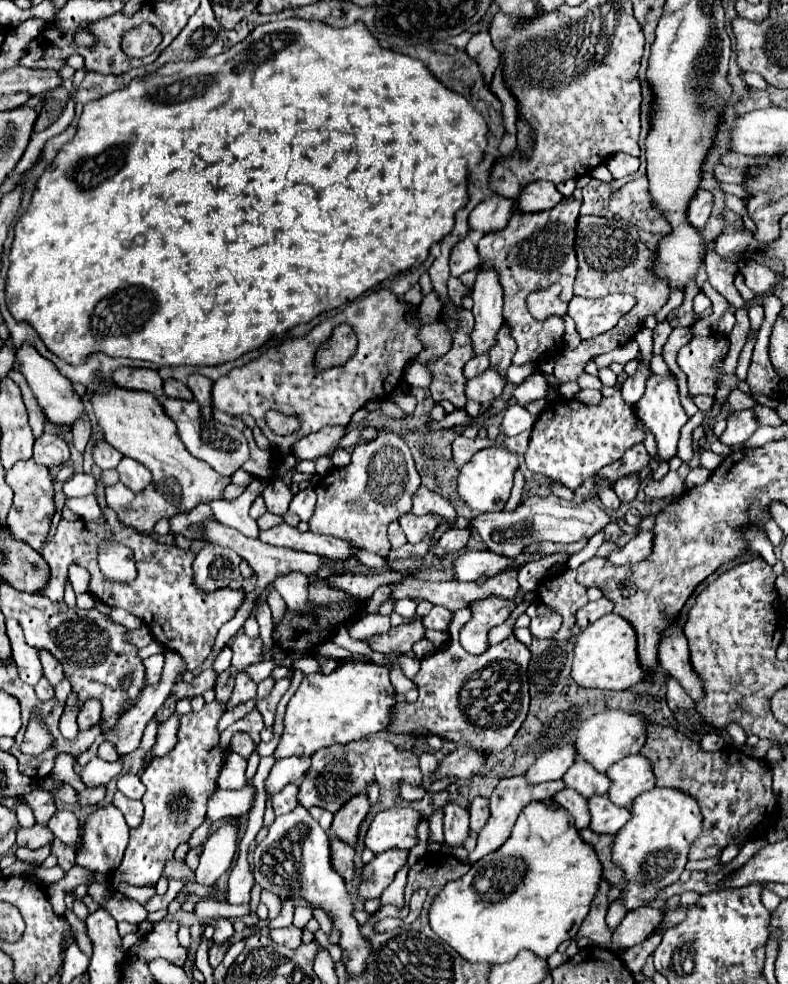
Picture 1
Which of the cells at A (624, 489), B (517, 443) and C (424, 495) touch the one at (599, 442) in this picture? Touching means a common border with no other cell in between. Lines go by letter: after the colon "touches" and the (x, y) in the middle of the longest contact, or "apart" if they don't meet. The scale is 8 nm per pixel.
A: apart
B: touches (528, 442)
C: apart

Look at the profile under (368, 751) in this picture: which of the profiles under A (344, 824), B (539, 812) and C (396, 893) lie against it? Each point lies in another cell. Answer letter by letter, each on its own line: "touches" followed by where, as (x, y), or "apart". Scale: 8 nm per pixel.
A: touches (350, 800)
B: apart
C: apart

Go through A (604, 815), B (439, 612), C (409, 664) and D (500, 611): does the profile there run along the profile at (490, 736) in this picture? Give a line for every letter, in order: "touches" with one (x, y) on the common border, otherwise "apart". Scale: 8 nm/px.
A: apart
B: touches (450, 621)
C: touches (417, 670)
D: touches (459, 638)

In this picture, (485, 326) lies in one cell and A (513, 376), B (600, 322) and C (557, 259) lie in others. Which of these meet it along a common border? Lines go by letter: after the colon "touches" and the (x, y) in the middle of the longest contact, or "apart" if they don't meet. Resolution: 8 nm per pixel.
A: apart
B: apart
C: touches (501, 287)

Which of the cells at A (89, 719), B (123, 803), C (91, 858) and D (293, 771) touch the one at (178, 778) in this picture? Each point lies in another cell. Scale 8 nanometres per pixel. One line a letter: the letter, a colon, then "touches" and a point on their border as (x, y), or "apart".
A: apart
B: touches (142, 815)
C: touches (123, 853)
D: apart

